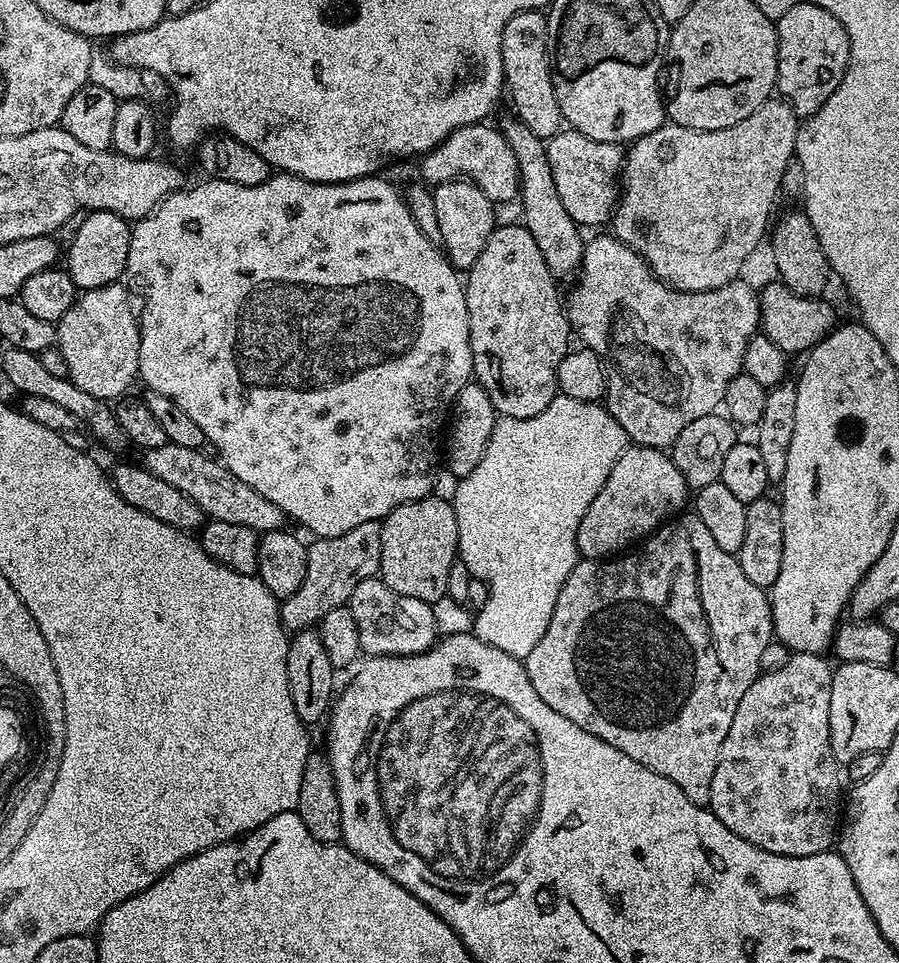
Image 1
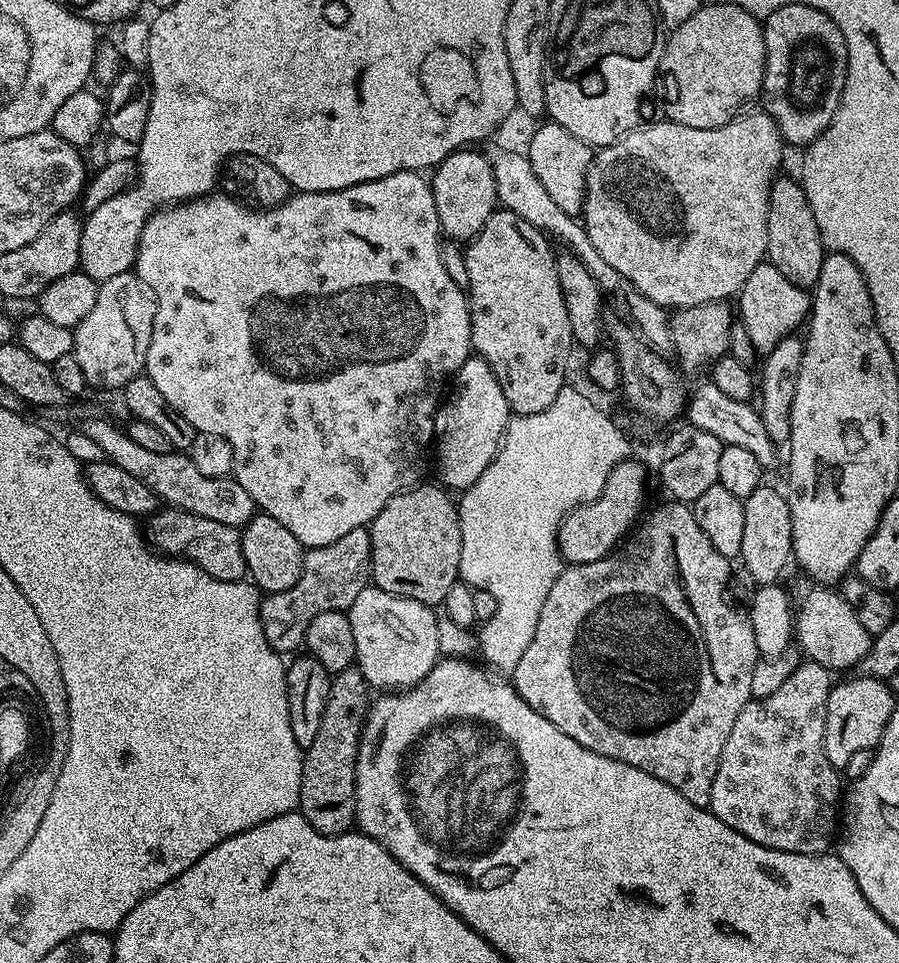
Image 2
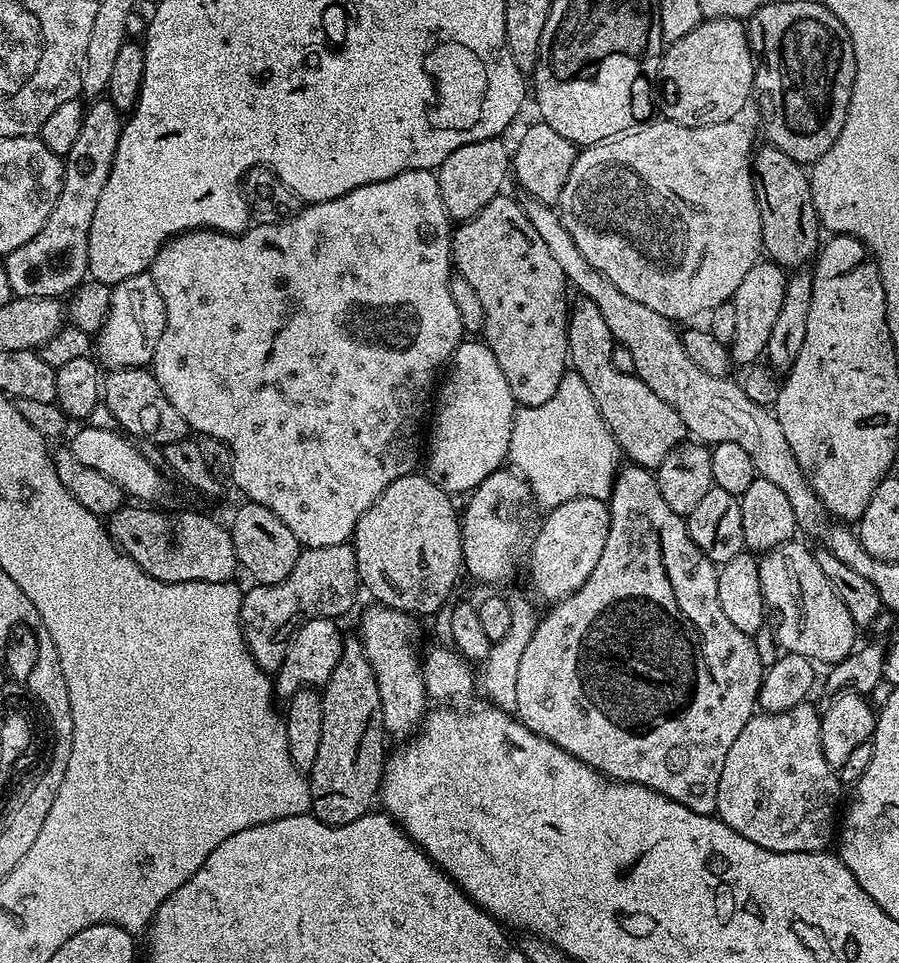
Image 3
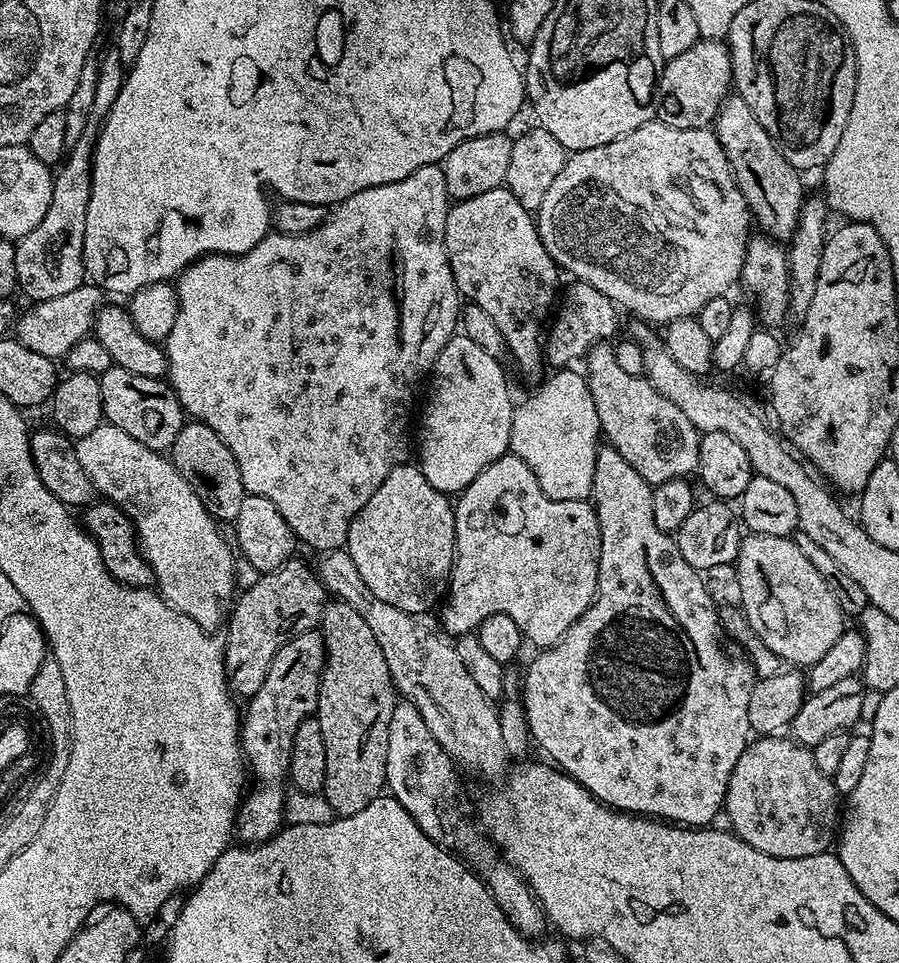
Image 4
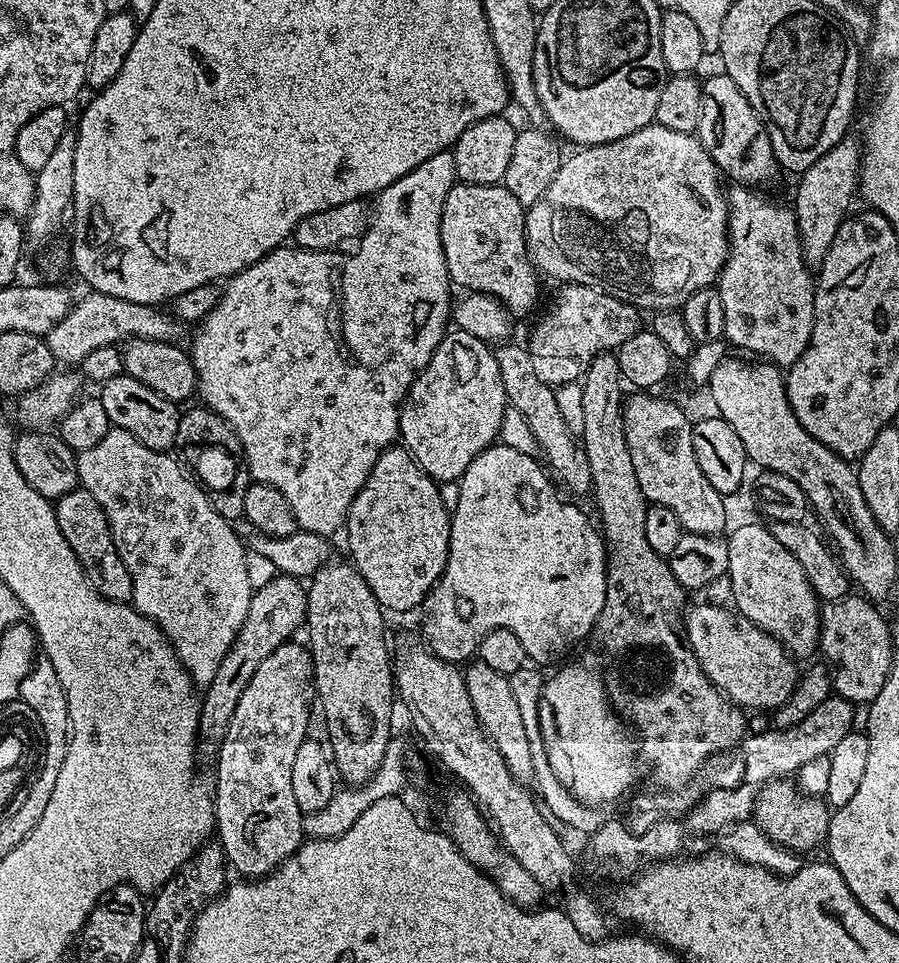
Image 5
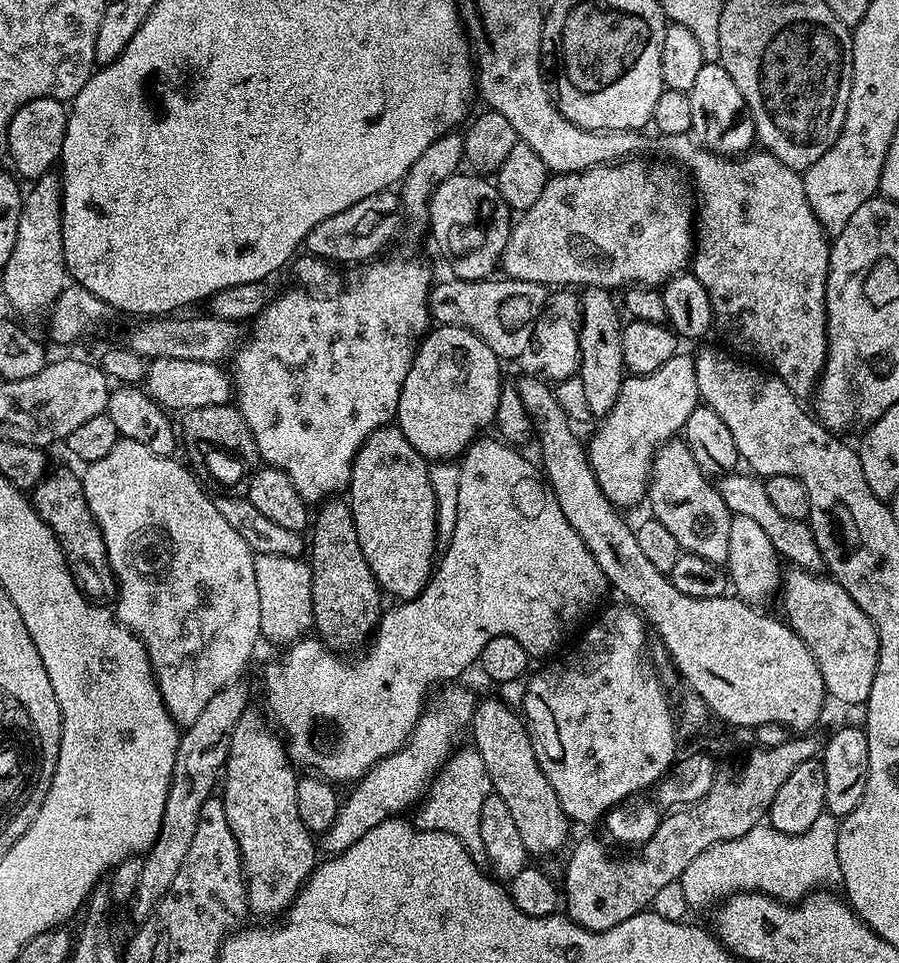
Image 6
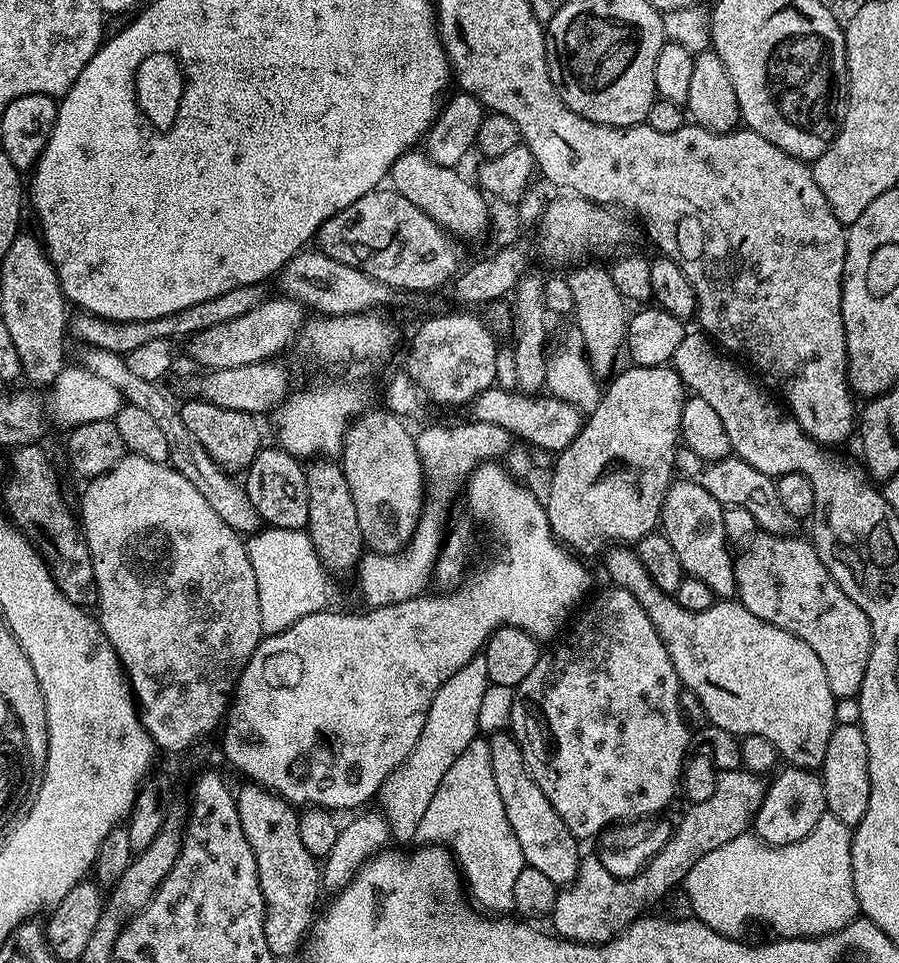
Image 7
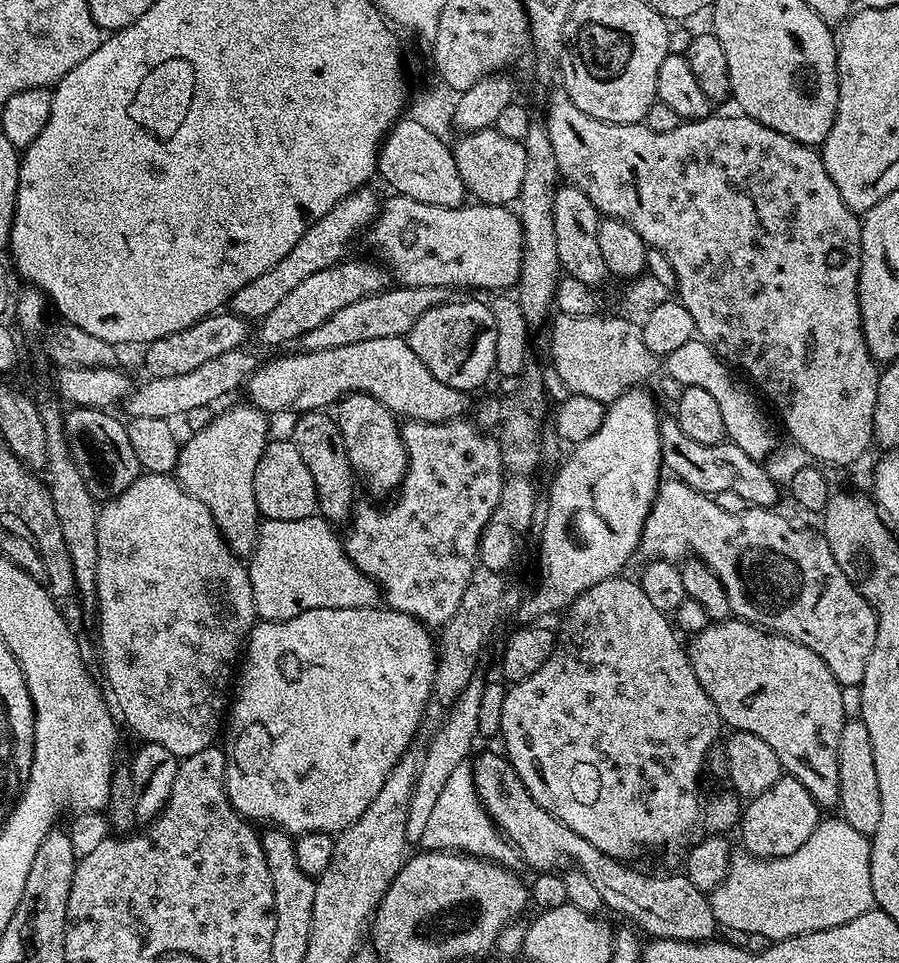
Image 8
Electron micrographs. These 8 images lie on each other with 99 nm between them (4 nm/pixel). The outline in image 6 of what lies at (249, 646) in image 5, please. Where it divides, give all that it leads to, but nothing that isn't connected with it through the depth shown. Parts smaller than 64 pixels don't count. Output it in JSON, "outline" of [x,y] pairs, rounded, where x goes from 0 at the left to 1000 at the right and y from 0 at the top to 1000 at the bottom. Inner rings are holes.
{"outline":[[[271,708],[254,710],[242,717],[238,725],[234,725],[229,737],[225,737],[225,741],[220,741],[220,746],[216,746],[216,750],[201,759],[178,871],[159,890],[158,908],[145,936],[145,944],[147,943],[147,951],[151,957],[161,955],[177,941],[189,924],[189,916],[194,916],[198,903],[202,903],[207,883],[211,883],[211,874],[216,874],[216,862],[220,845],[225,841],[225,833],[237,830],[236,817],[239,814],[241,817],[249,793],[254,789],[254,776],[258,769],[260,754],[265,754],[276,734],[276,714]]]}

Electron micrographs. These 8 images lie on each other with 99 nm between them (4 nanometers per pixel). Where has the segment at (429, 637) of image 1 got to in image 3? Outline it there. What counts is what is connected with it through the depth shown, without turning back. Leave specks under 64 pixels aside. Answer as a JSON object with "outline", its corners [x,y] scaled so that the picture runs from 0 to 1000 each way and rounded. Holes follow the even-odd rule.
{"outline":[[[415,626],[400,644],[398,664],[407,675],[407,683],[416,696],[420,708],[420,725],[425,729],[427,758],[433,765],[454,766],[466,757],[474,742],[474,720],[469,697],[469,677],[463,674],[467,665],[467,652],[462,639]]]}

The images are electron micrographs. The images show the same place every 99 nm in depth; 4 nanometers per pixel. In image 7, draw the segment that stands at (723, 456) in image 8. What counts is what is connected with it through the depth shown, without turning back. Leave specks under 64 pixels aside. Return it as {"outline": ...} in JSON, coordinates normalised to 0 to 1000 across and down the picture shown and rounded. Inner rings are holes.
{"outline":[[[756,463],[752,467],[751,489],[760,497],[776,501],[776,505],[781,505],[781,509],[785,509],[785,513],[790,513],[801,523],[812,528],[825,525],[825,530],[838,536],[845,552],[854,552],[859,557],[879,557],[887,551],[888,542],[865,517],[863,498],[848,492],[848,488],[839,488],[834,480],[818,471],[810,472],[805,478],[786,478],[776,476],[772,467]]]}

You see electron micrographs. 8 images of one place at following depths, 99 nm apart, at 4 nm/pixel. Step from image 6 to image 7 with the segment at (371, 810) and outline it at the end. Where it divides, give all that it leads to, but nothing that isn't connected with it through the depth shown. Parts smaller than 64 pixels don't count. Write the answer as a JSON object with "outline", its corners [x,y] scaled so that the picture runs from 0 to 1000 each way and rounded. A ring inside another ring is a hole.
{"outline":[[[537,679],[528,681],[505,704],[501,704],[483,721],[483,729],[474,741],[474,754],[461,779],[432,805],[420,823],[422,838],[432,850],[435,865],[445,872],[458,874],[464,865],[465,854],[473,847],[482,826],[486,823],[496,800],[508,790],[509,785],[523,771],[532,764],[529,755],[534,752],[534,738],[543,723],[545,711],[541,700],[541,683]]]}

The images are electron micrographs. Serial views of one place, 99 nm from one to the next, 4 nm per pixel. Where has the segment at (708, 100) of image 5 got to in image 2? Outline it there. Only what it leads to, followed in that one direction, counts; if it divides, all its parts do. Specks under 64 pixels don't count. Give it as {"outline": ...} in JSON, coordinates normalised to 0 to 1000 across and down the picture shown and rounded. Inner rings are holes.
{"outline":[[[869,182],[859,188],[857,197],[857,214],[854,215],[854,260],[853,273],[860,274],[883,297],[895,301],[907,300],[910,293],[910,285],[914,285],[914,272],[919,265],[919,259],[914,247],[910,243],[910,231],[905,231],[905,218],[901,218],[901,210],[894,200],[894,192],[889,186]]]}

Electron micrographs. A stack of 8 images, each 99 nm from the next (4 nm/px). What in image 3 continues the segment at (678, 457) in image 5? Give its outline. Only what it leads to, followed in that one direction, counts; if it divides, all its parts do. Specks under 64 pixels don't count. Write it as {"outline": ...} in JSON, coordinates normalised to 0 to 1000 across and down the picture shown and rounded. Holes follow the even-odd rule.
{"outline":[[[648,309],[642,313],[642,316],[640,313],[635,317],[632,325],[632,372],[635,385],[641,386],[647,397],[652,397],[652,401],[656,401],[656,409],[661,409],[661,417],[665,417],[665,426],[691,470],[702,481],[729,488],[745,471],[745,467],[762,460],[763,445],[759,434],[754,434],[754,426],[736,417],[736,413],[732,413],[732,409],[727,409],[719,397],[705,388],[686,383],[681,371],[686,356],[679,347],[679,339],[674,339],[661,314]]]}

